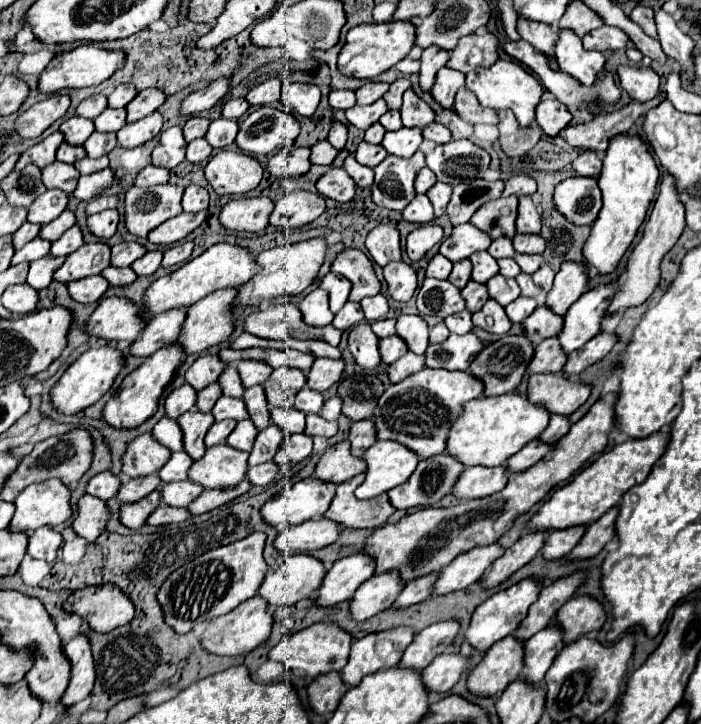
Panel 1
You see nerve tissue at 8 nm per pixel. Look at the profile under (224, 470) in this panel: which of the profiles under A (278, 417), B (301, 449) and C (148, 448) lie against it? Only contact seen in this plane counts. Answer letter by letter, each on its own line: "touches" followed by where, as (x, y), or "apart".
A: apart
B: apart
C: apart

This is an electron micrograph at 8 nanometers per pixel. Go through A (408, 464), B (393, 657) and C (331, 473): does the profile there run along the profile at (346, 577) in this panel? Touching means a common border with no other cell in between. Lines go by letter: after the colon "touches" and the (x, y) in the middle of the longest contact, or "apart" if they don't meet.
A: apart
B: apart
C: apart

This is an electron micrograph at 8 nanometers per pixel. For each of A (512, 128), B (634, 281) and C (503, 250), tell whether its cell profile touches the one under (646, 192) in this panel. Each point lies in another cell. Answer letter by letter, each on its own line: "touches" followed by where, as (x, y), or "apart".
A: apart
B: touches (658, 184)
C: apart

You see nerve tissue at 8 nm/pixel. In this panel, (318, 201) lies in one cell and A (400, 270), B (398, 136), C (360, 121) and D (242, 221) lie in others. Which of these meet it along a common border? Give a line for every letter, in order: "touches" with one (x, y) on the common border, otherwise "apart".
A: apart
B: apart
C: apart
D: touches (271, 212)

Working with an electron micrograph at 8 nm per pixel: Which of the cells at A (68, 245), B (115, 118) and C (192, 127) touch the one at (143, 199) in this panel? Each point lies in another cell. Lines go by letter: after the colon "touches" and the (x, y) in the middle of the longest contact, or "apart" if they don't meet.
A: apart
B: apart
C: apart

